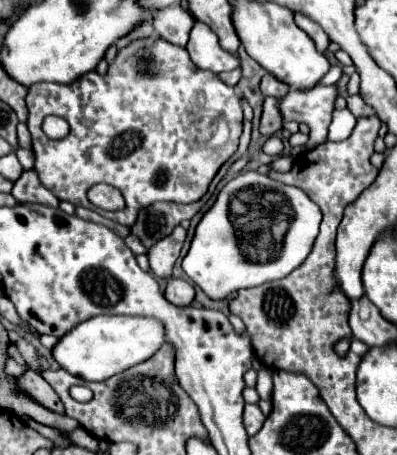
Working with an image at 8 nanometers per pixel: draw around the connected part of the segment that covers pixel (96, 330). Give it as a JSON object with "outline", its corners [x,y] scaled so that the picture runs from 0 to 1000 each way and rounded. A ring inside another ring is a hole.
{"outline":[[[242,695],[166,730],[131,765],[131,782],[166,818],[217,840],[262,840],[287,822],[373,791],[408,756],[413,721],[393,703],[353,695]]]}

